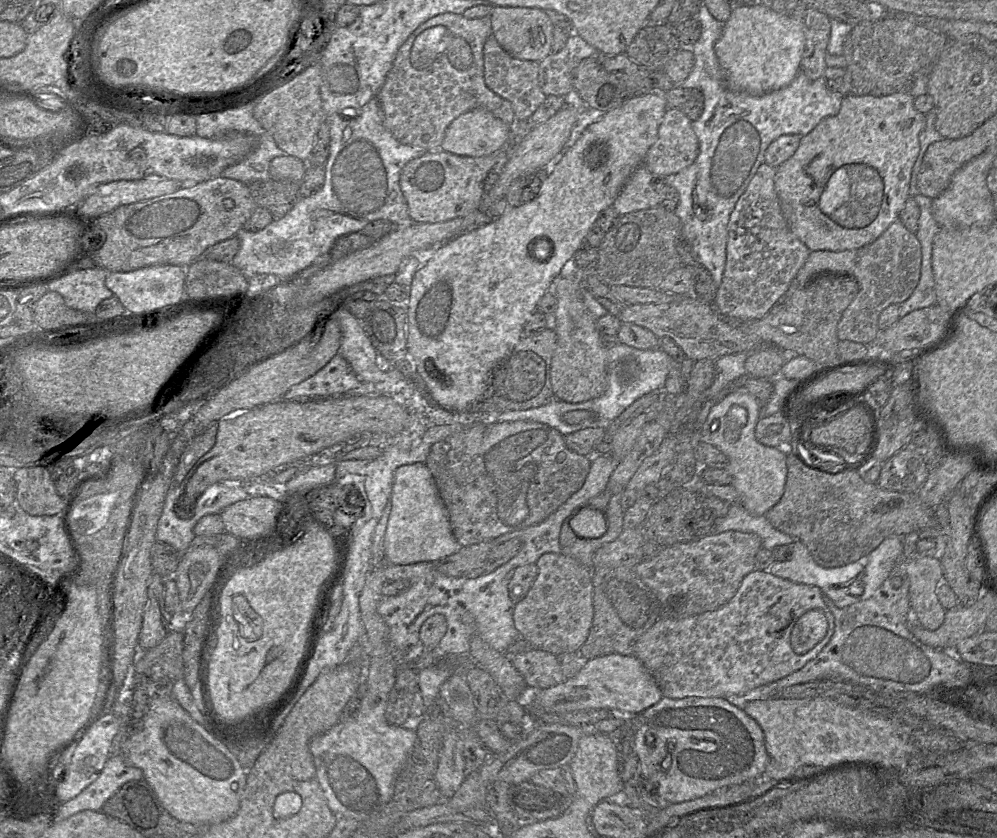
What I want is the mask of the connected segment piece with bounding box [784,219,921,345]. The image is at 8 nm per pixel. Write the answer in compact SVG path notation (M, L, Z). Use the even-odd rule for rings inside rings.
M897 219L877 239L860 248L810 252L784 295L791 296L824 273L853 276L858 282L859 291L842 314L837 326L837 337L839 341L867 345L875 339L879 331L878 319L881 312L892 304L902 304L912 295L920 279L920 269L920 242L915 233L910 232L901 220Z

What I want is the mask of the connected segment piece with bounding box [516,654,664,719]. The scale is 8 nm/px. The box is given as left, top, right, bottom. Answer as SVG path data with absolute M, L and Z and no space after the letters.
M609 654L586 662L571 679L549 689L528 689L516 699L532 719L545 713L568 713L589 709L620 710L639 714L664 697L657 682L634 655Z

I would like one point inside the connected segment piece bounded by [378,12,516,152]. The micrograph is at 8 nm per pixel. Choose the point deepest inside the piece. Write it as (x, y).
(438, 73)

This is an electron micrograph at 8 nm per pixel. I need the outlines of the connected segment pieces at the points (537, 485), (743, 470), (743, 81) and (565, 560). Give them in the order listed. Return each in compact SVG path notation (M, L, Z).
M520 420L464 427L435 443L425 463L448 513L452 533L458 543L466 547L542 522L582 487L591 457L570 451L565 436L558 430L542 423Z
M733 390L718 400L710 409L700 431L700 441L711 444L724 453L729 463L726 470L732 476L732 486L739 494L739 503L751 514L763 516L779 502L786 484L787 455L775 447L765 446L755 438L755 427L760 419L760 404L747 390Z
M734 4L714 50L731 90L762 95L793 81L800 71L804 46L803 20L775 12L762 4Z
M545 553L535 565L538 569L535 581L527 595L514 606L514 626L533 649L555 656L577 652L593 621L592 569L562 553Z

